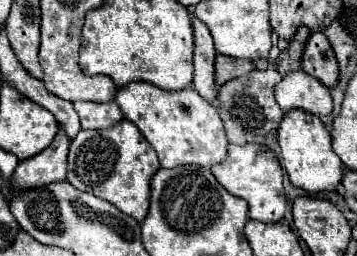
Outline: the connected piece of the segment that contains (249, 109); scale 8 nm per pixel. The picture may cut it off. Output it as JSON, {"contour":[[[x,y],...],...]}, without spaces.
{"contour":[[[252,70],[244,78],[234,78],[220,88],[220,94],[218,94],[220,108],[244,130],[258,134],[258,136],[266,136],[266,134],[278,130],[282,116],[284,116],[284,112],[280,110],[280,106],[274,100],[274,86],[280,80],[282,80],[282,76],[278,74],[278,70],[264,70],[264,72]]]}

